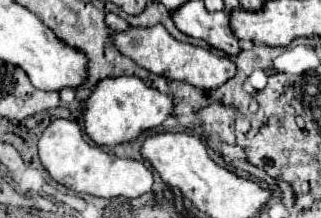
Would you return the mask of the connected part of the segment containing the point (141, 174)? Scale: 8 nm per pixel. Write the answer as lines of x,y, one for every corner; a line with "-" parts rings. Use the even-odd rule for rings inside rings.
54,119
42,133
38,141
38,151
40,151
40,161
44,169
50,173
50,177
78,193
88,193
106,199
110,197
134,199
148,193
154,183
152,171
142,161
108,155
98,145
88,143
84,139
82,127
72,119

